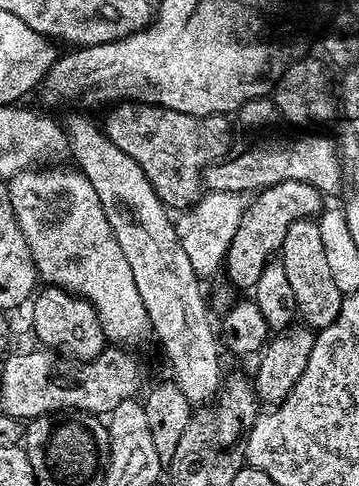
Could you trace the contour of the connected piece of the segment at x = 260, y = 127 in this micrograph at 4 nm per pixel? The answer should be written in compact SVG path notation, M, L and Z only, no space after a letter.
M261 97L245 103L236 113L235 126L239 132L232 139L231 155L220 159L204 171L204 185L210 191L216 192L239 192L242 194L251 194L278 185L279 182L288 180L298 180L307 182L311 186L318 188L322 194L329 194L336 190L340 184L343 184L343 161L339 155L338 149L325 136L296 136L285 123L284 117L276 107L270 97Z

